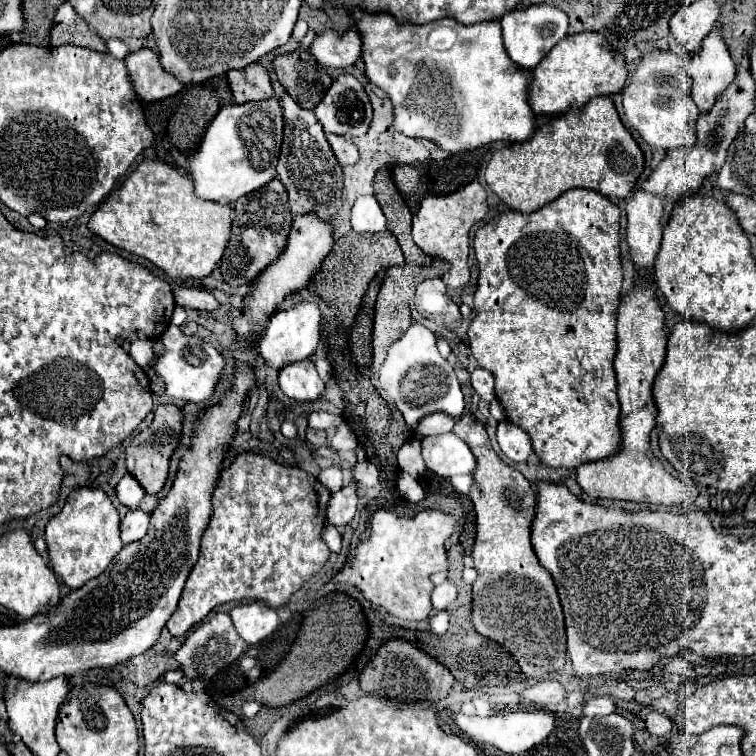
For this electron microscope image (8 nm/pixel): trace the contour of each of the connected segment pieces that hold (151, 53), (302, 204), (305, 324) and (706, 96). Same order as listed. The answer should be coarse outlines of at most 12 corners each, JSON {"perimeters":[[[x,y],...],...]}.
{"perimeters":[[[151,48],[131,52],[133,88],[145,102],[175,96],[183,84]],[[287,92],[277,174],[293,216],[335,218],[341,166]],[[297,302],[269,320],[257,340],[279,370],[309,358],[321,336],[321,310]],[[715,26],[689,64],[701,112],[735,78],[735,62]]]}

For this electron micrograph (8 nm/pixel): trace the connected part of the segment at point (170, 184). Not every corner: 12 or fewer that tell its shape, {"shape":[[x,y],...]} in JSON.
{"shape":[[143,160],[87,222],[169,278],[209,276],[231,208]]}

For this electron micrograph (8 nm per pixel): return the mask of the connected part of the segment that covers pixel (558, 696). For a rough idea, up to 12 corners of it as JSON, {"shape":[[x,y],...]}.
{"shape":[[557,680],[527,688],[531,704],[559,704],[565,688]]}

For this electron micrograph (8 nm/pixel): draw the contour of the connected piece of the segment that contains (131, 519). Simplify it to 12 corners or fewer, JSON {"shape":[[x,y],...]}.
{"shape":[[129,510],[121,520],[121,540],[141,540],[149,526],[149,514]]}

